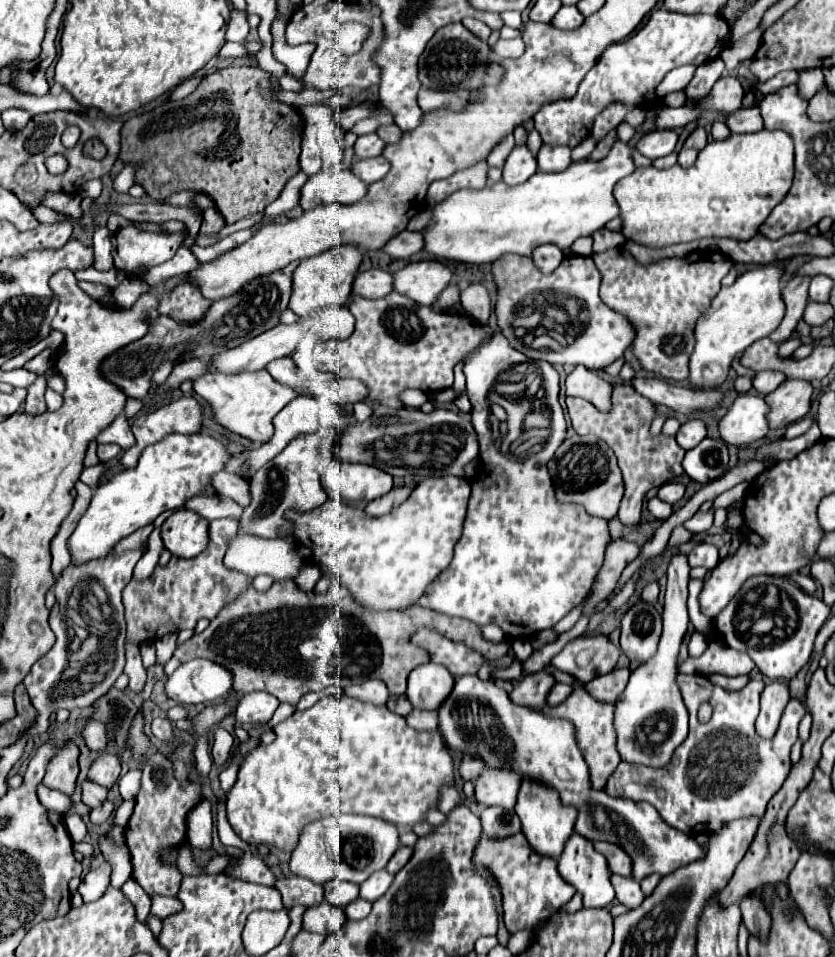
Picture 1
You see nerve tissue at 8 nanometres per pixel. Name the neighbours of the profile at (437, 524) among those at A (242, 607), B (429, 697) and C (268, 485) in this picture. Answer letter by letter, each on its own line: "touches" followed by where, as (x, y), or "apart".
A: touches (368, 607)
B: apart
C: touches (298, 511)

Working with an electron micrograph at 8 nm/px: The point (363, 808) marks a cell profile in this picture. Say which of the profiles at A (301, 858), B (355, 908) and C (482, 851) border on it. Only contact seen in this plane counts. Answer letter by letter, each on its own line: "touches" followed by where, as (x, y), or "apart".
A: touches (342, 814)
B: apart
C: apart

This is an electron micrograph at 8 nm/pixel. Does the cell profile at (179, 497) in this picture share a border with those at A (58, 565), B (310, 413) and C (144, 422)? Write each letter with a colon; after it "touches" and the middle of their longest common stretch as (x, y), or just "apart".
A: touches (68, 550)
B: touches (228, 460)
C: touches (157, 442)

